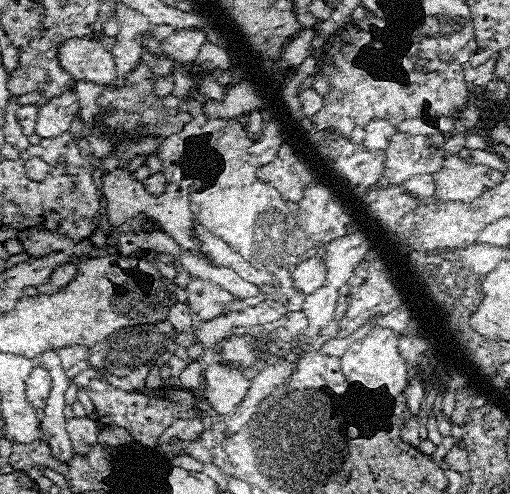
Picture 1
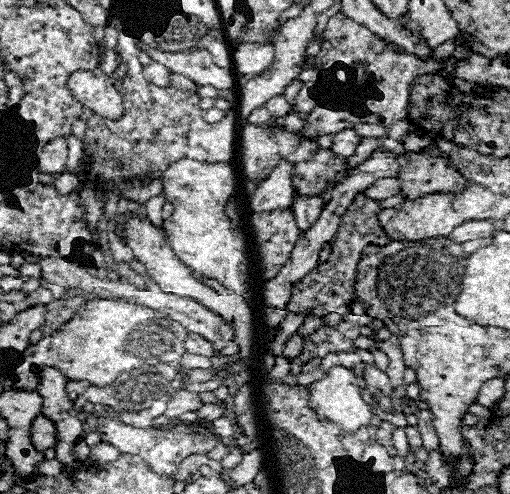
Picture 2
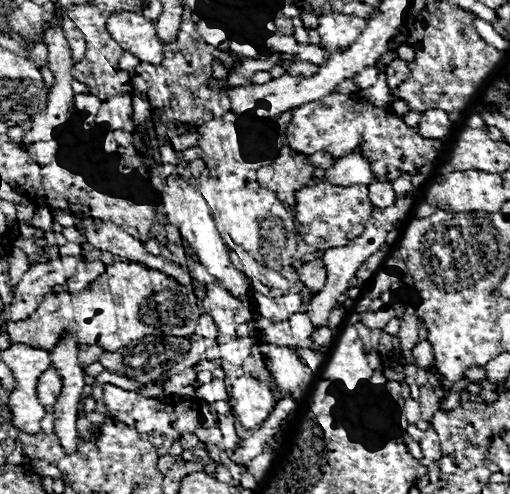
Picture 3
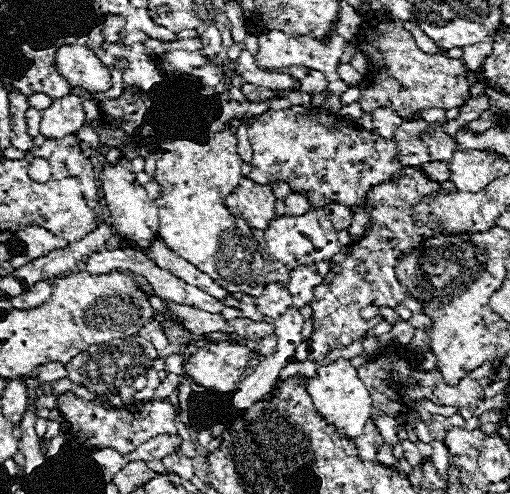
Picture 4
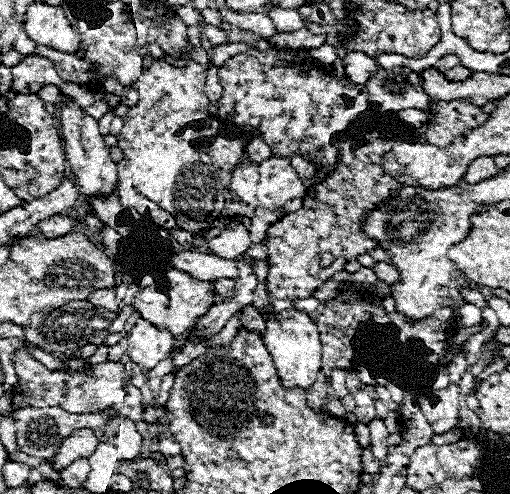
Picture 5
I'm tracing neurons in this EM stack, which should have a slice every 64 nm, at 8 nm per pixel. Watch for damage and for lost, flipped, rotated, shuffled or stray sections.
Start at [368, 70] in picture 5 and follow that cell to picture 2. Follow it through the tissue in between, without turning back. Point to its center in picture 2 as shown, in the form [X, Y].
[345, 144]

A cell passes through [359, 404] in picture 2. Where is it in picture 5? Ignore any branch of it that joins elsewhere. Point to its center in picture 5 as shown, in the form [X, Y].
[292, 338]

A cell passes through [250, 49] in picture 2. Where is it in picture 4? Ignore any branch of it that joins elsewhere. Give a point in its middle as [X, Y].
[277, 51]

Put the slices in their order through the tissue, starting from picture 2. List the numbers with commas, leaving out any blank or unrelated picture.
2, 3, 1, 4, 5

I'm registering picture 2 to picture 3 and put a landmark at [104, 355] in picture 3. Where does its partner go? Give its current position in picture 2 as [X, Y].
[94, 393]

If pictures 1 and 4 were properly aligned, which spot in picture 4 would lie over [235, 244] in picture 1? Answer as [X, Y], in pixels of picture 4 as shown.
[204, 264]

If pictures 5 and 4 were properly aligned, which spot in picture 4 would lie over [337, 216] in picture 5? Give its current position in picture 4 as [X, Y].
[376, 271]

